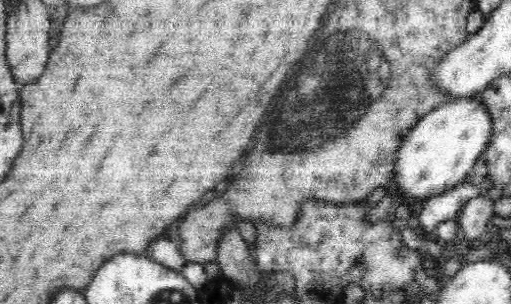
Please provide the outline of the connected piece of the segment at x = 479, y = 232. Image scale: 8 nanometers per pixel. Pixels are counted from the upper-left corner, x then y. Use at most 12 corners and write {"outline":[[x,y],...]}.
{"outline":[[469,199],[459,215],[461,238],[478,241],[495,215],[494,200]]}

